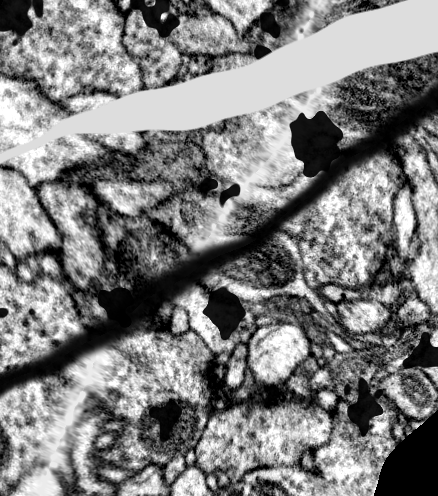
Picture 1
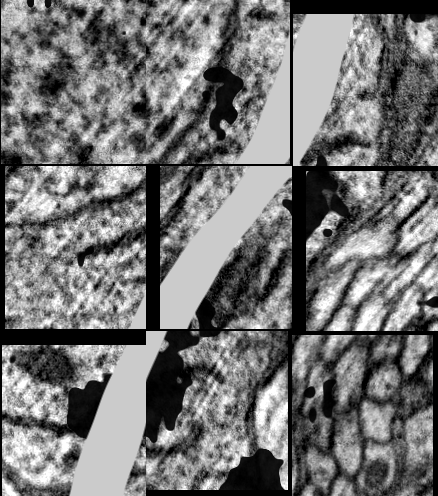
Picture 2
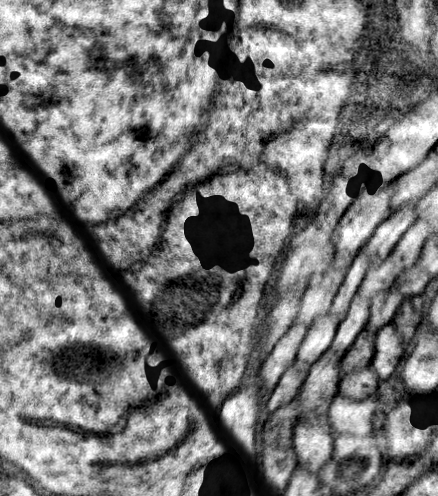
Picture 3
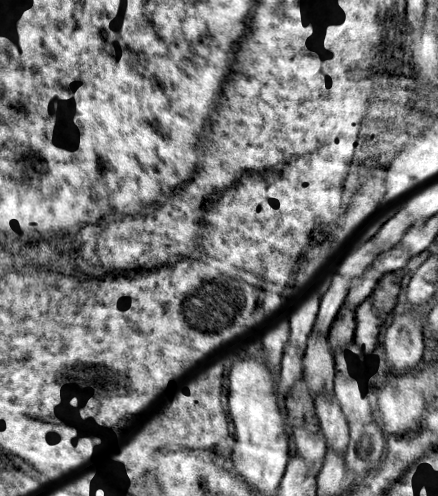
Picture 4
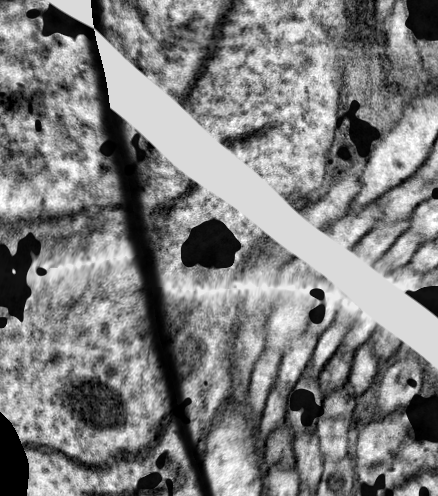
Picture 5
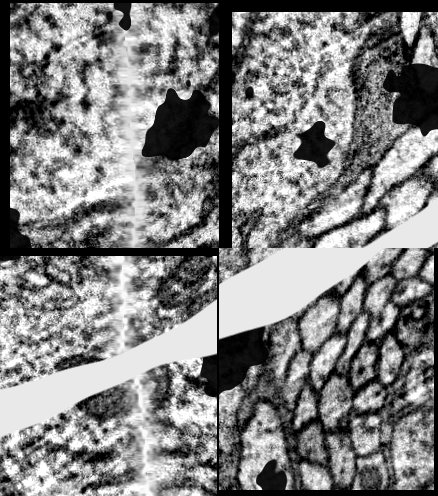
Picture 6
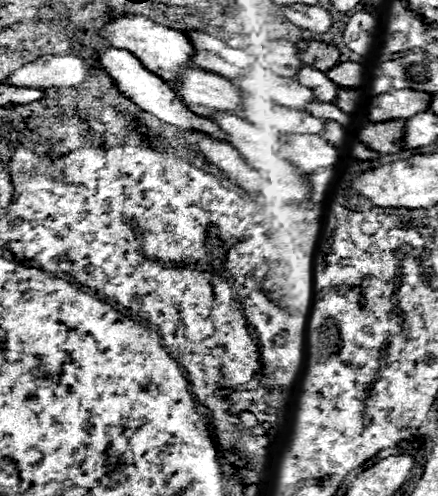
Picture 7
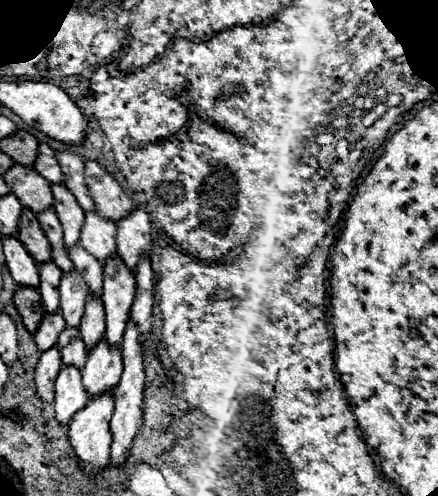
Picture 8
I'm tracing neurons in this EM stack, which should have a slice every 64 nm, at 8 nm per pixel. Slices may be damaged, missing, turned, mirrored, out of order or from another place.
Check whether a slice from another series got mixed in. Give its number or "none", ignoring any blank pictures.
1

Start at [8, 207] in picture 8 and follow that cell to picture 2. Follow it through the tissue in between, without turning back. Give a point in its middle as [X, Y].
[384, 381]

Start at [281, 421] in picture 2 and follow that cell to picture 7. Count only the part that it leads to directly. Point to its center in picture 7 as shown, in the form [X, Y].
[422, 180]

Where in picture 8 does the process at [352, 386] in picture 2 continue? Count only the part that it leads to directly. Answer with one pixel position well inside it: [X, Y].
[32, 190]

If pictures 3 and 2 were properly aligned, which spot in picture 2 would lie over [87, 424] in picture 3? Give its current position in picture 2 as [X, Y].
[61, 421]

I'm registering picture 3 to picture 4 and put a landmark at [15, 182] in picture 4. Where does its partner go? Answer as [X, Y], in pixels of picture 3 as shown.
[13, 171]

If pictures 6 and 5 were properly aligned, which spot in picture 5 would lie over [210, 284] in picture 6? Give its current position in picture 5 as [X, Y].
[194, 325]

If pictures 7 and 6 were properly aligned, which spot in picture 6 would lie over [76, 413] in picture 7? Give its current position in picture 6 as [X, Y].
[84, 78]

